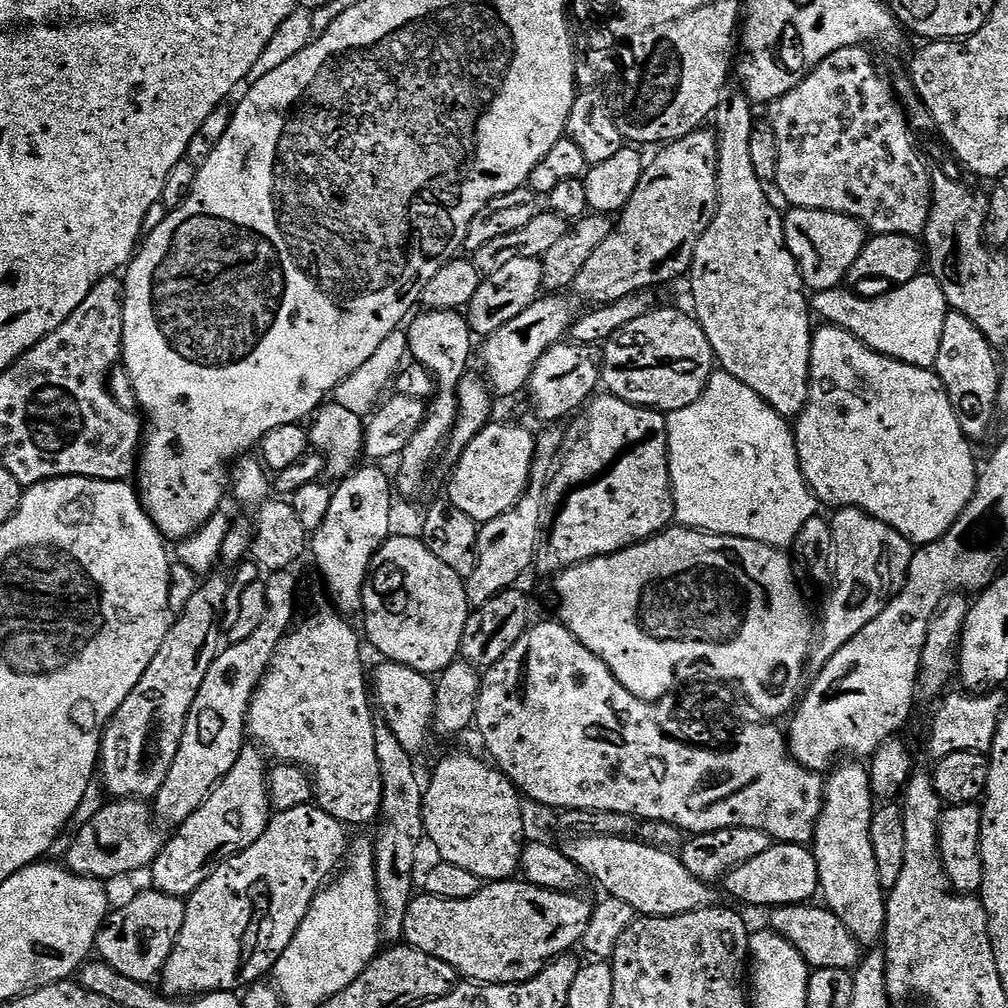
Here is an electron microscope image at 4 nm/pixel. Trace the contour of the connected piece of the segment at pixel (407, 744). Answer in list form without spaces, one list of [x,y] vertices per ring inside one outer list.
[[[391,662],[381,663],[376,672],[374,704],[382,720],[394,732],[398,742],[411,754],[418,753],[432,732],[432,711],[434,710],[434,684],[425,673],[410,666]]]

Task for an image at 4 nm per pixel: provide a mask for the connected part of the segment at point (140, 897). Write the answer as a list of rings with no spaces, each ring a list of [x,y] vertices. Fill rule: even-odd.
[[[147,891],[138,893],[129,904],[109,915],[100,929],[95,947],[99,959],[118,970],[118,974],[126,974],[126,978],[134,978],[134,982],[143,984],[155,981],[166,966],[182,930],[185,905],[179,896]]]

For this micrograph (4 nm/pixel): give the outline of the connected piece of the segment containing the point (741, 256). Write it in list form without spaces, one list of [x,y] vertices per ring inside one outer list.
[[[730,86],[720,95],[719,104],[714,113],[714,121],[716,120],[714,131],[719,146],[719,168],[716,175],[719,190],[717,192],[716,213],[711,220],[710,226],[707,227],[706,232],[699,239],[698,246],[695,247],[695,256],[689,268],[688,282],[690,282],[692,302],[694,304],[694,309],[692,310],[703,328],[703,333],[706,334],[706,338],[710,342],[715,363],[723,371],[730,373],[734,378],[738,378],[738,382],[750,386],[750,390],[754,390],[754,394],[758,394],[758,398],[762,398],[767,402],[778,415],[785,418],[795,418],[808,405],[810,350],[812,349],[814,324],[810,322],[812,311],[807,287],[804,279],[801,278],[799,266],[794,262],[793,255],[790,254],[789,248],[786,246],[783,213],[780,210],[777,211],[775,206],[771,204],[767,194],[764,192],[764,182],[754,174],[754,166],[751,165],[750,135],[753,133],[753,126],[756,121],[755,114],[752,114],[752,108],[754,109],[753,103],[741,89]]]

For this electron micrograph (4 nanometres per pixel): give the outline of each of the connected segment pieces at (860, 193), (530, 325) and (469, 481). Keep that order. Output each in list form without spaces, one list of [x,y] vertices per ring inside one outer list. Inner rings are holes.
[[[864,46],[838,50],[830,54],[820,64],[811,69],[809,76],[805,75],[790,94],[772,101],[766,108],[766,119],[774,126],[774,134],[778,138],[778,174],[776,175],[775,187],[780,187],[780,192],[794,208],[809,208],[810,210],[826,210],[834,214],[846,214],[850,218],[860,221],[869,233],[881,236],[882,234],[902,234],[903,236],[923,237],[924,227],[930,216],[930,206],[932,205],[932,177],[933,173],[928,172],[924,165],[924,160],[920,157],[920,152],[916,149],[916,144],[912,141],[914,135],[910,127],[910,121],[904,114],[903,107],[894,91],[893,85],[888,84],[880,77],[878,69],[872,65],[872,56],[869,49]]]
[[[544,294],[539,300],[526,306],[518,318],[506,322],[494,334],[483,337],[478,348],[478,360],[484,363],[483,373],[486,383],[497,397],[516,396],[525,391],[534,366],[538,366],[538,358],[546,354],[556,344],[561,343],[569,335],[574,319],[574,311],[560,294]]]
[[[488,423],[476,435],[474,442],[470,442],[470,446],[466,446],[466,450],[461,454],[459,460],[455,461],[453,468],[456,469],[453,470],[452,477],[448,480],[446,499],[454,506],[458,506],[458,510],[462,510],[462,514],[470,514],[470,518],[474,518],[477,525],[485,524],[506,514],[506,510],[513,508],[526,495],[530,488],[528,479],[532,476],[532,459],[538,456],[535,435],[531,436],[526,429],[519,428],[516,424],[496,423]]]

